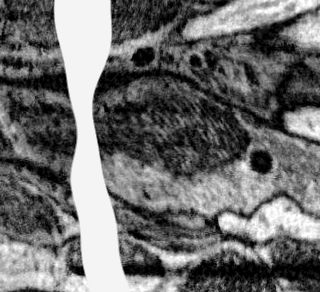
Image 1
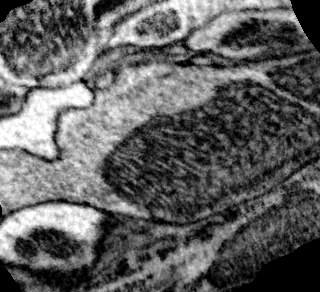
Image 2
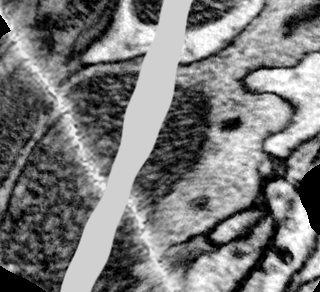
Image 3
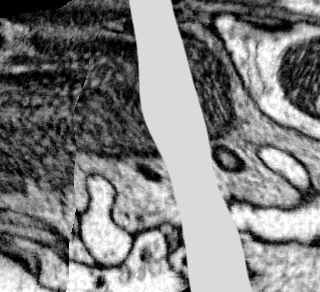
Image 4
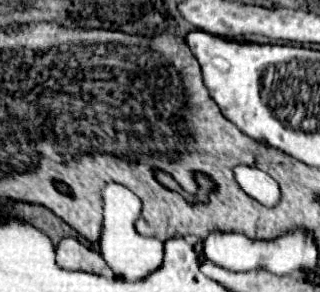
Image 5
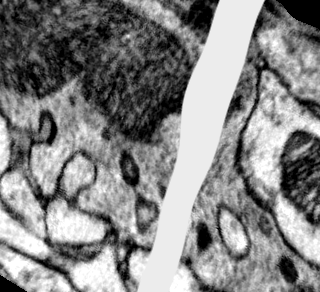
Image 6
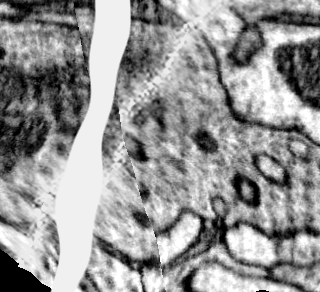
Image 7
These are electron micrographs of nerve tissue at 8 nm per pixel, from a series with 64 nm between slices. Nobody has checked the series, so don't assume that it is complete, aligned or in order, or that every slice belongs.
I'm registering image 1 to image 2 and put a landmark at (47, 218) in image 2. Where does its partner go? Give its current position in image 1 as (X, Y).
(313, 133)

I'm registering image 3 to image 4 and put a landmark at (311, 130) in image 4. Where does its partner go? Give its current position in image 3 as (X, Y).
(238, 26)

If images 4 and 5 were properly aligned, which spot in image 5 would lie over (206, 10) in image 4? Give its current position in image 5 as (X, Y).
(181, 34)

